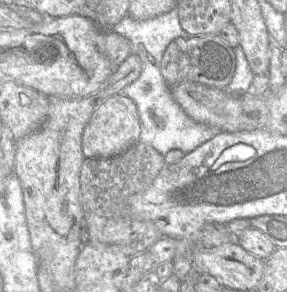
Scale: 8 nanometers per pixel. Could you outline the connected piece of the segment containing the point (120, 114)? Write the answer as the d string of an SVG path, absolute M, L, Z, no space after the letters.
M122 93L107 98L91 115L82 133L85 158L111 158L139 142L140 121L135 103Z

